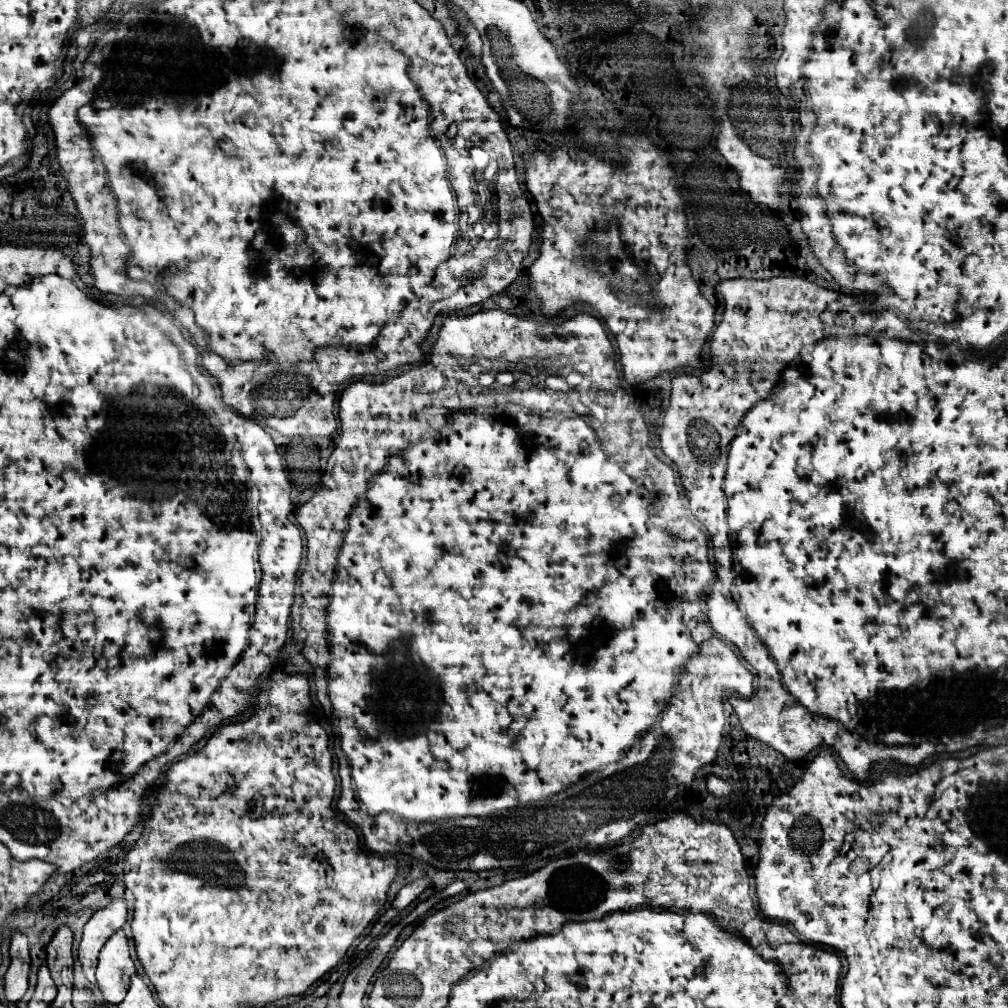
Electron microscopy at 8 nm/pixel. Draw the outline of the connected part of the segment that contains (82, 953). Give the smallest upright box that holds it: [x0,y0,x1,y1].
[78,900,128,984]

